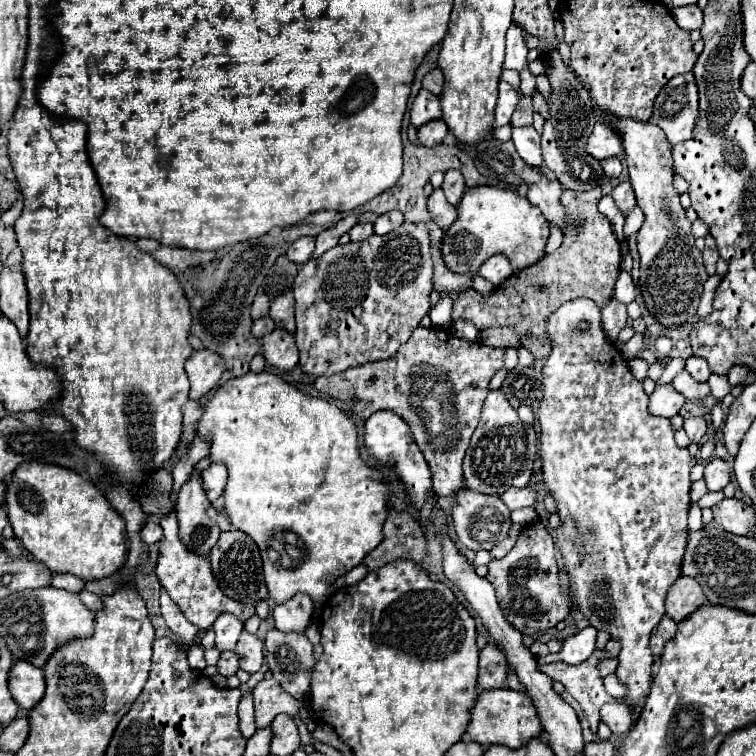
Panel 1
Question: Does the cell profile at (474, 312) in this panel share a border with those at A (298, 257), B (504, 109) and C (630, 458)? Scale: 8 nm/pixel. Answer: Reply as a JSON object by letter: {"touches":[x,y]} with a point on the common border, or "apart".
{"A":"apart","B":"apart","C":{"touches":[555,311]}}

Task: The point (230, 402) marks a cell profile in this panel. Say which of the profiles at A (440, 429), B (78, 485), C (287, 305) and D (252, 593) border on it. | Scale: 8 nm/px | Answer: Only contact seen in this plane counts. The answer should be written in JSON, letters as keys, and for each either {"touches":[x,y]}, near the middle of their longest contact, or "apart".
{"A":{"touches":[326,397]},"B":"apart","C":"apart","D":{"touches":[260,557]}}

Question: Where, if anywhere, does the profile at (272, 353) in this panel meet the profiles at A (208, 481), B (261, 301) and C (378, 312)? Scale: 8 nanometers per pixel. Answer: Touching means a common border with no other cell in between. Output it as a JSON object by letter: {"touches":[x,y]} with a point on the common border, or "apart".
{"A":"apart","B":"apart","C":{"touches":[297,348]}}

